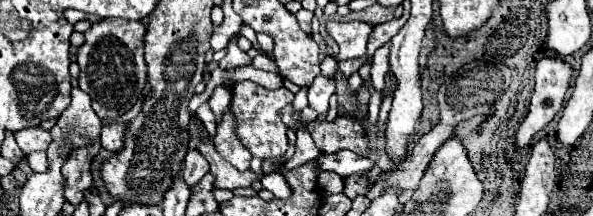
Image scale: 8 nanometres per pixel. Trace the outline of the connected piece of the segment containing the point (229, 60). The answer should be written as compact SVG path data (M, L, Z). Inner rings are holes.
M231 37L225 49L227 49L227 55L219 61L219 67L229 69L229 67L239 67L239 65L249 65L249 63L251 63L249 55L243 53L243 51L237 47L237 37Z

